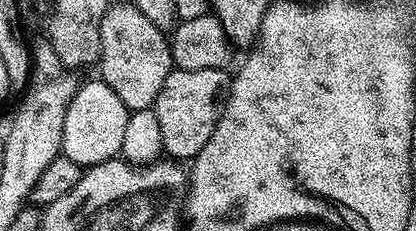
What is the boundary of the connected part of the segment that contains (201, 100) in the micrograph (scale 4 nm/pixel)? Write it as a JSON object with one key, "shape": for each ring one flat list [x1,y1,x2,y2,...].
{"shape":[[176,68,162,82,154,105,158,114,158,126,162,129,162,146,173,161,188,162,196,157,210,142,210,134,218,126,218,118,224,113,224,103,232,81,223,68,214,70,182,70]]}

